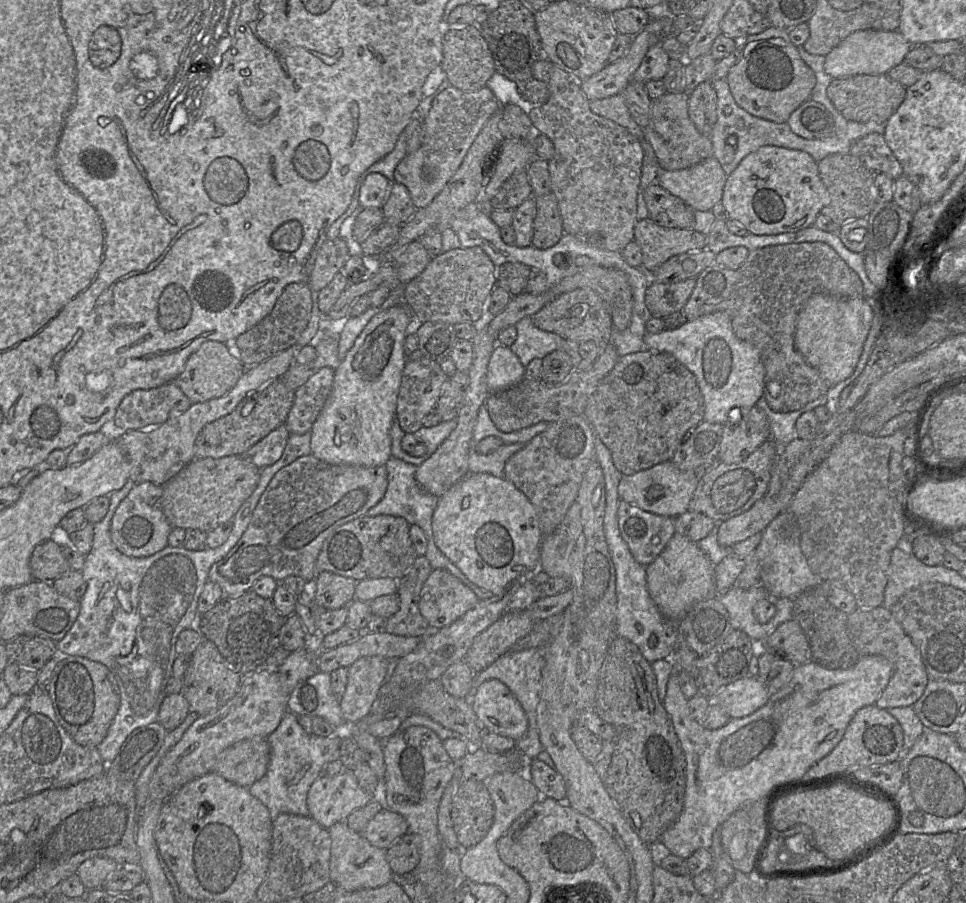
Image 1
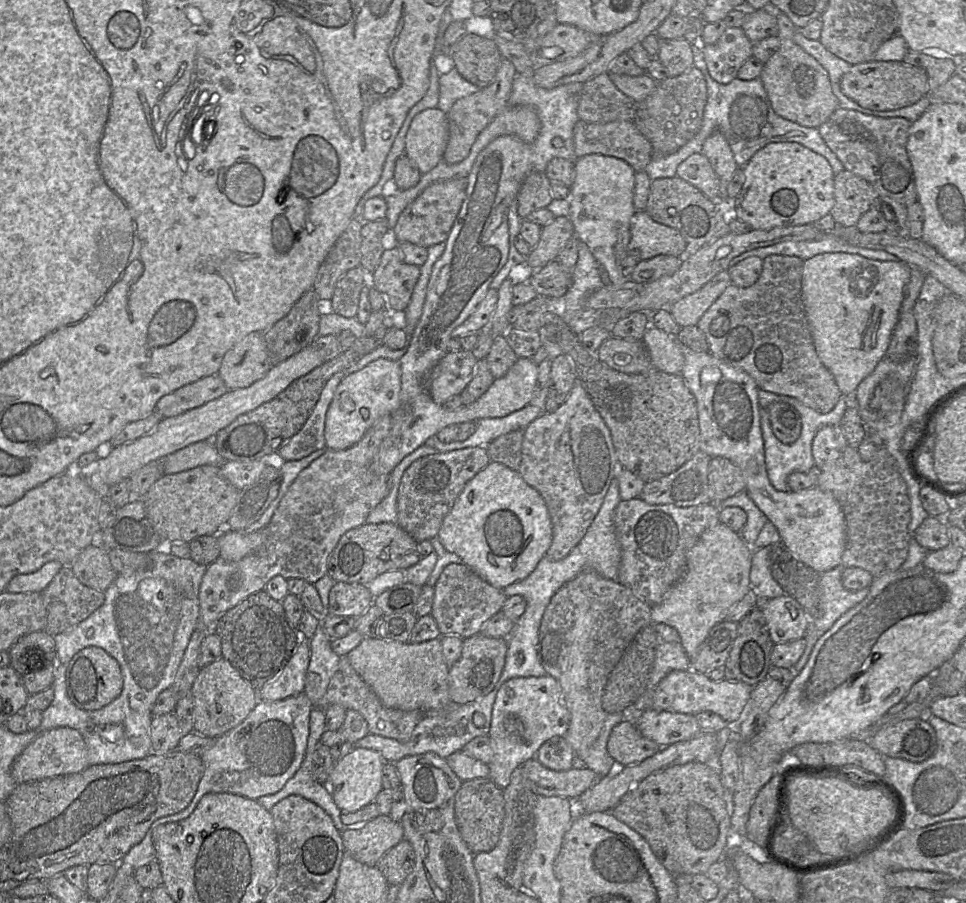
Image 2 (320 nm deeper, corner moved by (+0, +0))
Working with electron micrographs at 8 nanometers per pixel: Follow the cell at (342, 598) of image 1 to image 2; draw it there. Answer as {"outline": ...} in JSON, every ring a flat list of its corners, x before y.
{"outline":[[335,582,328,601,326,614,358,618,373,605,374,596,366,585]]}

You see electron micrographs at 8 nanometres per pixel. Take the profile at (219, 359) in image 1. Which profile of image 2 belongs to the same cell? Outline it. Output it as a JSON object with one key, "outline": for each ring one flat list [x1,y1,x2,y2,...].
{"outline":[[252,332,226,352,217,375,233,390,250,386,271,367,263,332]]}

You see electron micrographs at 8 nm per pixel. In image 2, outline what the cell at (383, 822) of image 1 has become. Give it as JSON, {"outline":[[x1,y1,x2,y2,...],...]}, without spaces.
{"outline":[[380,814,360,826,341,831,346,853,357,861,376,866,382,856,404,839,402,825,390,815]]}

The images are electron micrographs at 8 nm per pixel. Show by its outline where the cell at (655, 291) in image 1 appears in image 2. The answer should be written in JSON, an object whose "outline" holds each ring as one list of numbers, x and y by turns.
{"outline":[[721,271,700,289,667,308,681,327,697,325,703,314,731,283,728,271]]}

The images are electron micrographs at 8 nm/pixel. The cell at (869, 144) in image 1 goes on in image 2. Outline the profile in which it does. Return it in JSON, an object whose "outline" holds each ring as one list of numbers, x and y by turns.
{"outline":[[838,108,817,128,844,168,868,181,878,197,888,197,909,206,918,201,913,168,906,143,912,122,902,117,876,117]]}

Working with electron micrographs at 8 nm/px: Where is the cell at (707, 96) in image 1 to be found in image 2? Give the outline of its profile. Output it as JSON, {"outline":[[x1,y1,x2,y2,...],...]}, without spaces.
{"outline":[[714,130,704,141,701,149,710,162,720,181,720,199,727,198,727,188,733,175,740,167,737,165,730,146,719,130]]}

